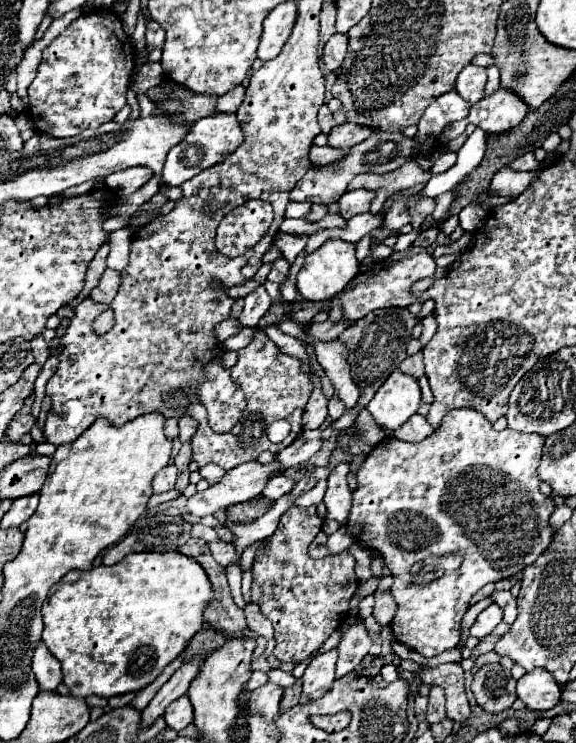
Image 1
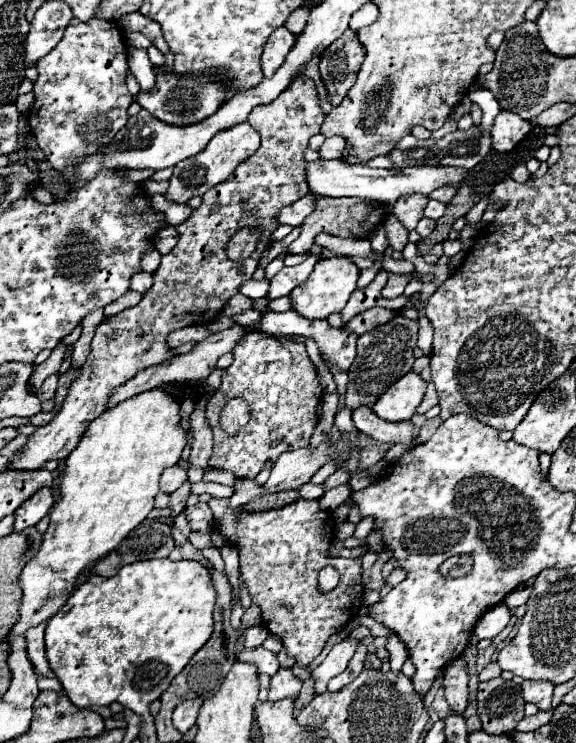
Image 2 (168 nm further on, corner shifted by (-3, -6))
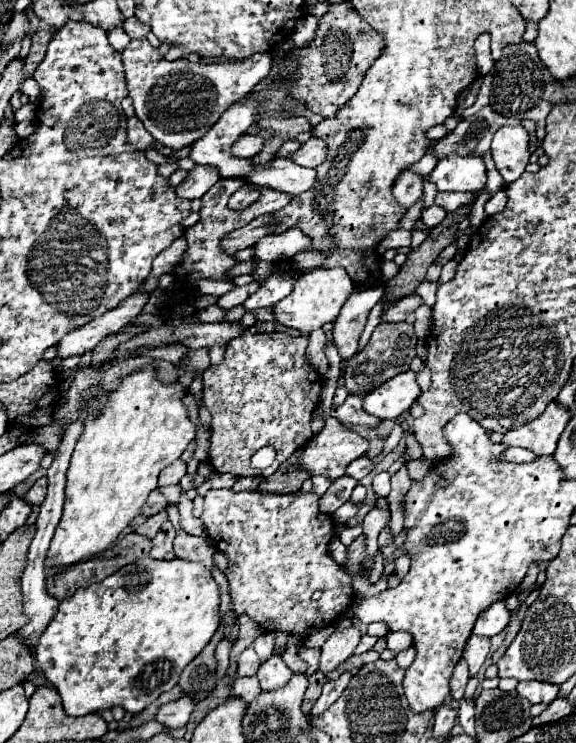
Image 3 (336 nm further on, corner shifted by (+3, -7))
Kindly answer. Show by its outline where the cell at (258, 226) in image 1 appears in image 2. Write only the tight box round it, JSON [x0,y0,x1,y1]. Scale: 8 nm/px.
[226,227,260,261]

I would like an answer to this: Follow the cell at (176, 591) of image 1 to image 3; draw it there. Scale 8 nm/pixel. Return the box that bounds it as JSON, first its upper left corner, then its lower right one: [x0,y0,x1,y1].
[36,558,220,716]

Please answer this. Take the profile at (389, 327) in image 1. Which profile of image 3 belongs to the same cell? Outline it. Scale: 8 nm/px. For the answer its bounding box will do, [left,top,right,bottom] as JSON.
[344,322,416,396]

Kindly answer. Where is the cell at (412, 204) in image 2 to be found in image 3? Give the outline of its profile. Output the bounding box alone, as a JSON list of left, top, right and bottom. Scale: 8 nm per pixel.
[392,170,424,208]

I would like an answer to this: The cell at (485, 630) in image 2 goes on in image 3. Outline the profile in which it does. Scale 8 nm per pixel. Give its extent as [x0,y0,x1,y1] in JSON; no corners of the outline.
[474,600,510,636]

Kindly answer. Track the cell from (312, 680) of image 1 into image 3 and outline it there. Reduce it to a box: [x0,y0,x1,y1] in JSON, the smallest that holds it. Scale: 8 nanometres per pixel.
[320,626,362,672]

